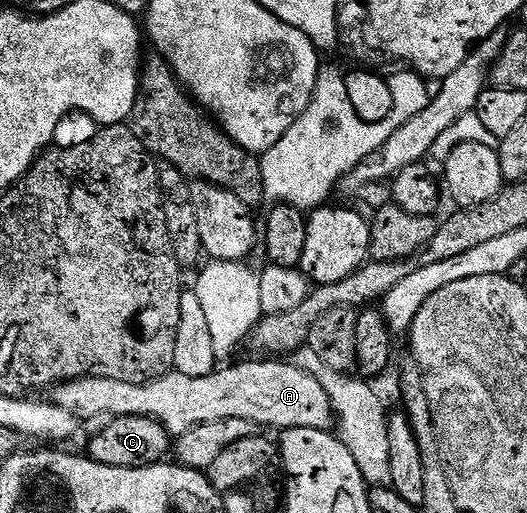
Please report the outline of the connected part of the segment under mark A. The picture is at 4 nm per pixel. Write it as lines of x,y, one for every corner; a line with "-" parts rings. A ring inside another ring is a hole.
266,361
270,363
238,363
235,367
216,369
204,377
188,377
171,370
144,383
116,381
108,377
68,379
53,388
52,402
77,417
92,413
119,415
149,415
165,425
171,436
182,435
204,421
220,421
240,417
255,425
267,423
270,427
285,429
304,427
330,431
336,416
329,403
328,394
316,377
293,362

